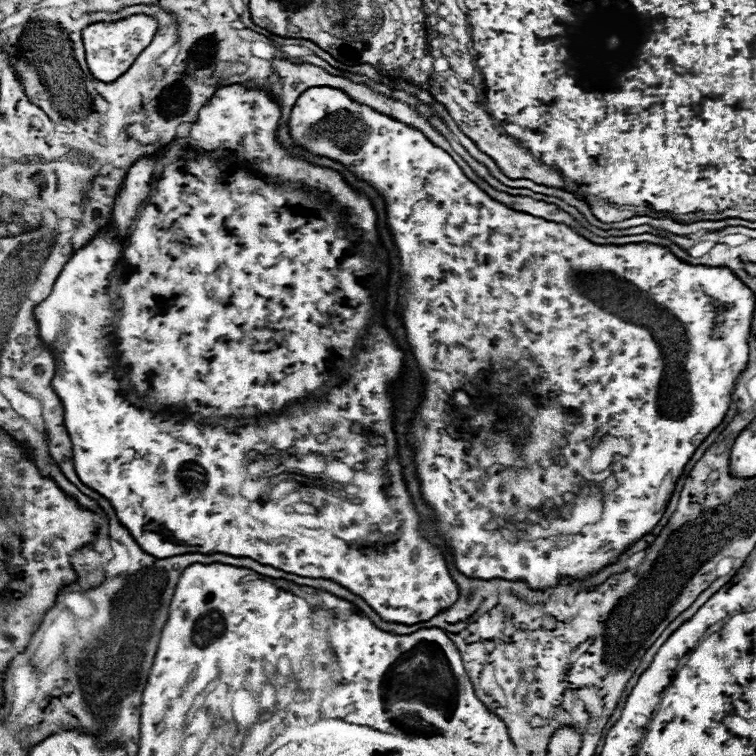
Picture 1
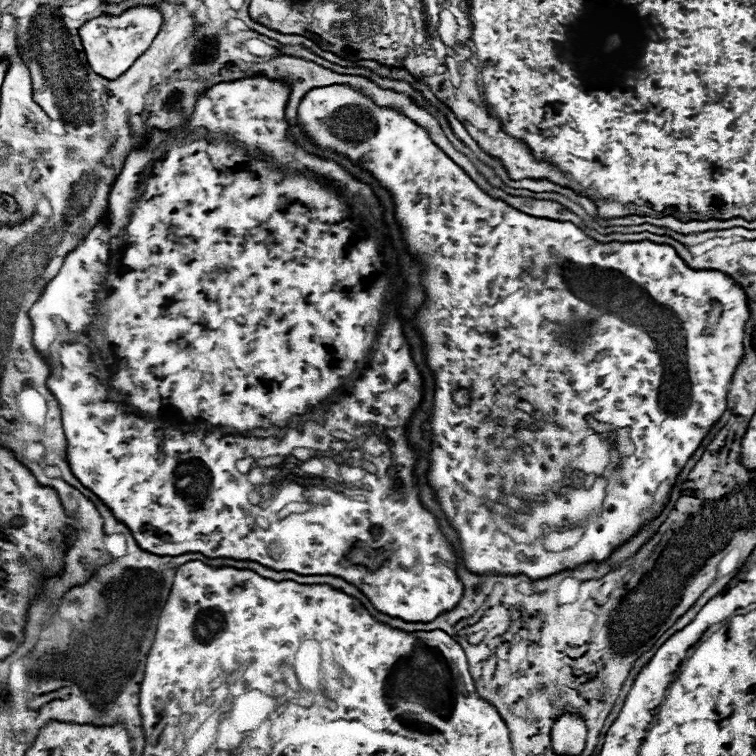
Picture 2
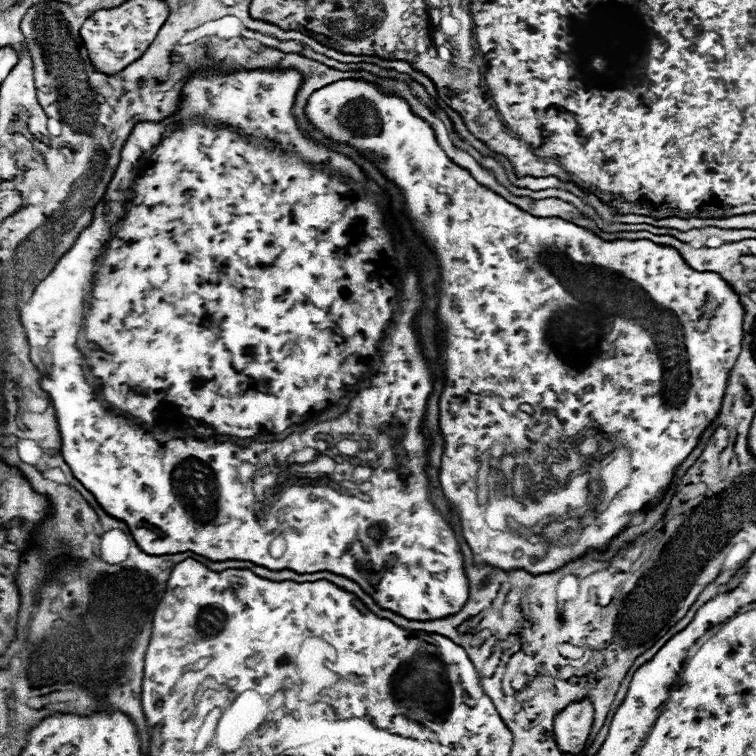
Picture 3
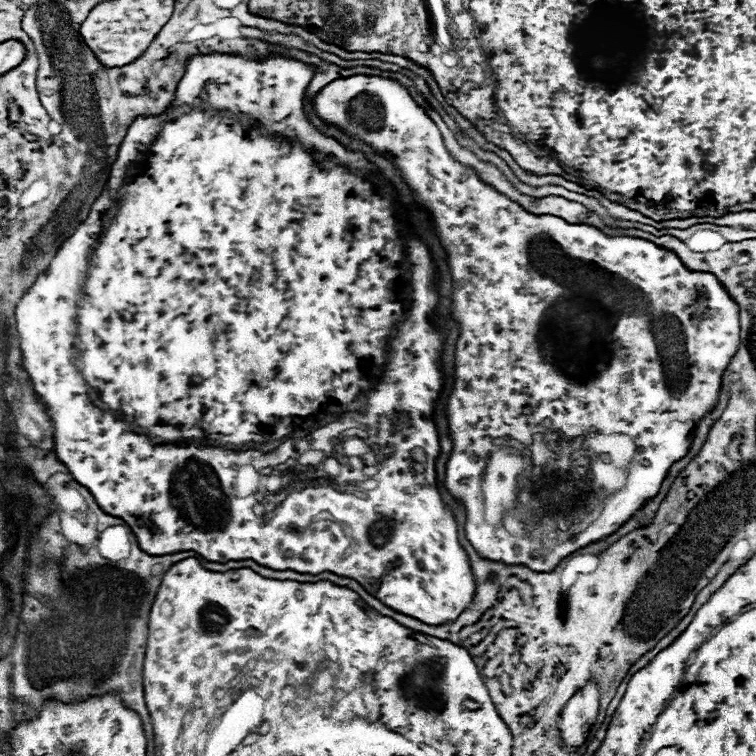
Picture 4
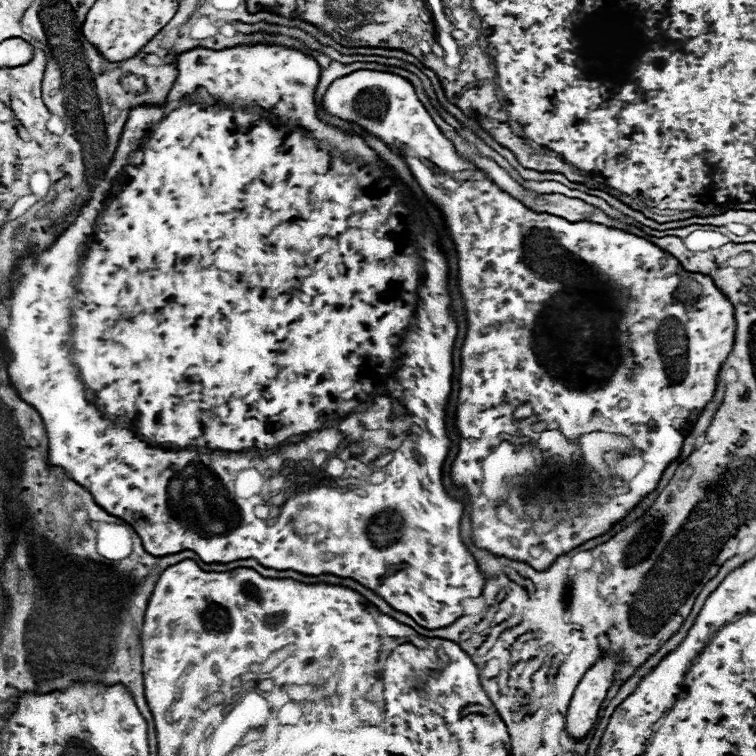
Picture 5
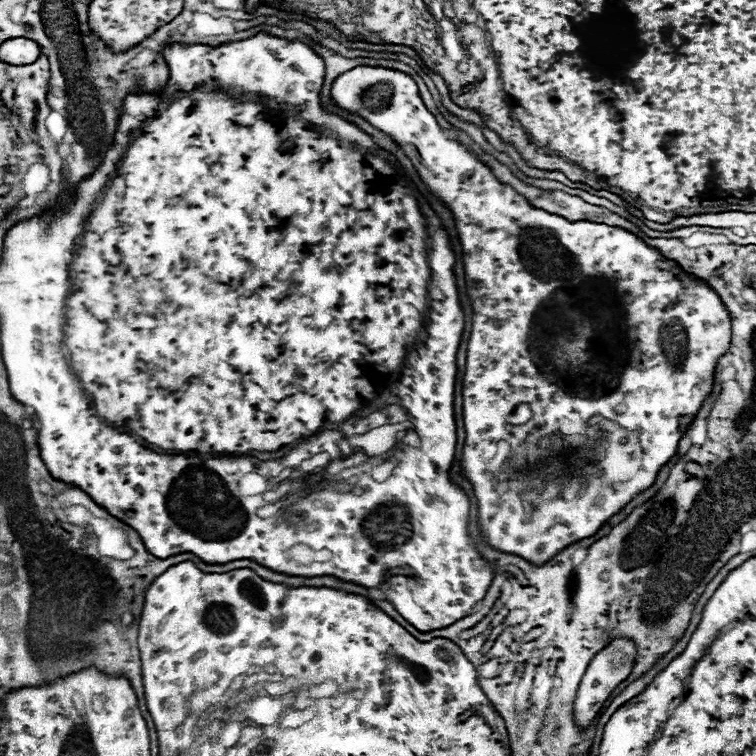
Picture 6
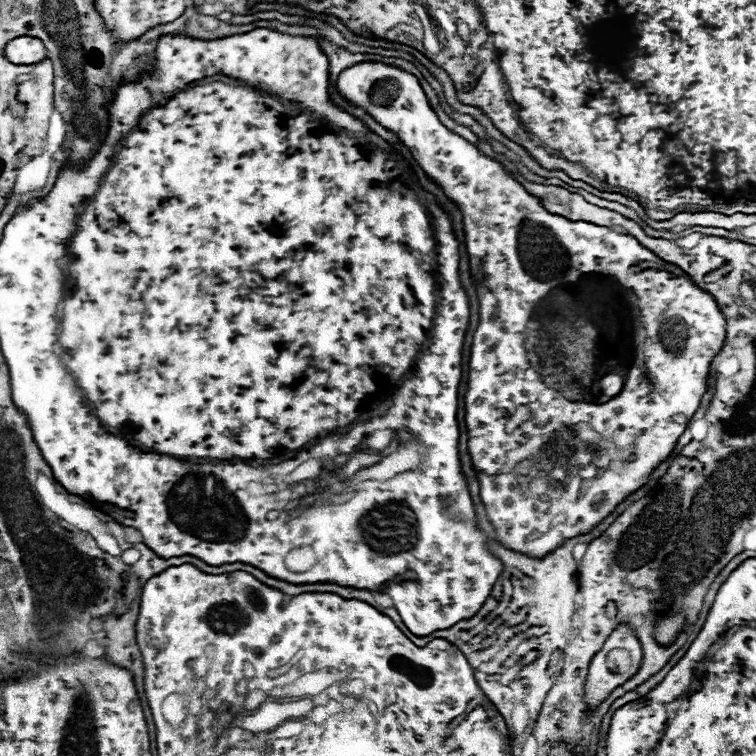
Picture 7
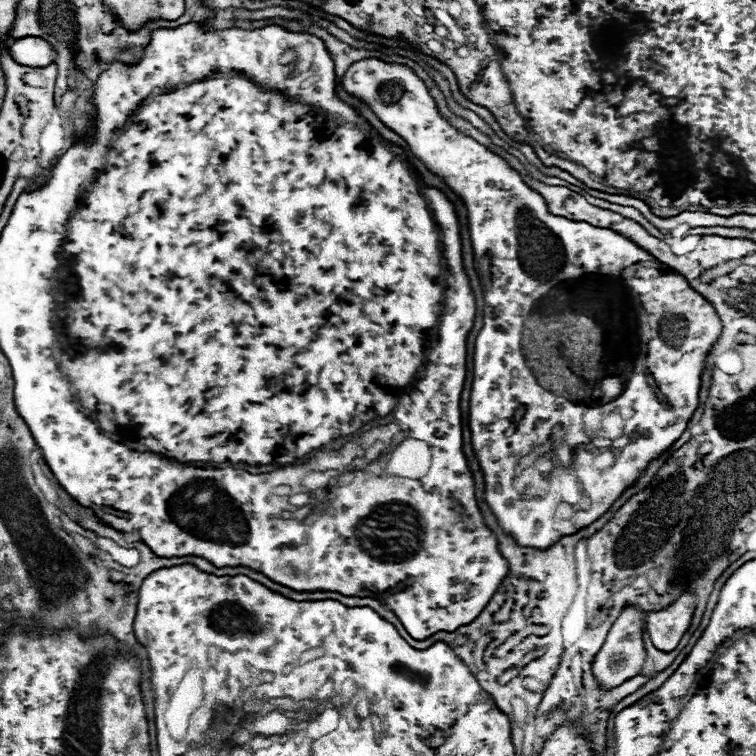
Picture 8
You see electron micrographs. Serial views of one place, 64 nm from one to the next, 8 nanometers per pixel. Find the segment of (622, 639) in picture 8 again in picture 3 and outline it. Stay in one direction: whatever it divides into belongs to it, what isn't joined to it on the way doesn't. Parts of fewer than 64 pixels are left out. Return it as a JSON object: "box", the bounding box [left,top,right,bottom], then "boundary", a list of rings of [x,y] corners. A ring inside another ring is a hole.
{"box":[554,700,592,754],"boundary":[[[588,700],[574,702],[554,718],[554,738],[562,752],[580,754],[592,726],[592,704]]]}

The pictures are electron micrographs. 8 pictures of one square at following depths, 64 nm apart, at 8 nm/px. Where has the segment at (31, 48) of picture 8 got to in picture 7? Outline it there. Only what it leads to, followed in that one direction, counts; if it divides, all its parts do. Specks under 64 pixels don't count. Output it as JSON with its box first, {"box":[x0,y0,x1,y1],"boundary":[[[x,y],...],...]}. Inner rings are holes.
{"box":[4,36,46,64],"boundary":[[[20,36],[4,46],[4,56],[12,60],[12,64],[36,64],[46,58],[46,50],[38,38]]]}

